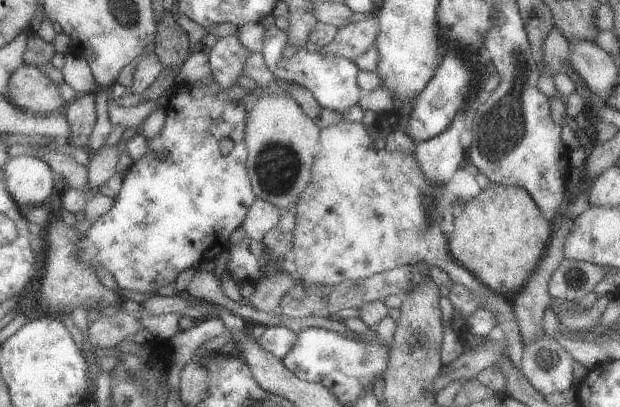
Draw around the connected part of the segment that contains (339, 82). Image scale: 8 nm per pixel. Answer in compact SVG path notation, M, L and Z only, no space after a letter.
M276 25L266 26L260 54L264 57L266 68L275 77L304 86L322 108L329 108L334 112L346 112L348 108L357 104L361 98L356 80L360 70L353 60L339 56L322 56L322 54L318 54L318 51L310 52L305 46L299 49L292 58L286 59L282 56L286 42L288 42L286 30L280 30Z

